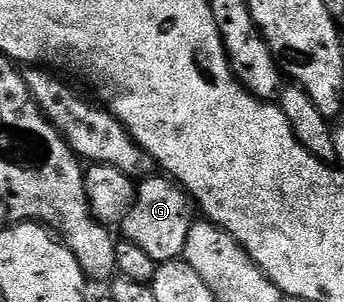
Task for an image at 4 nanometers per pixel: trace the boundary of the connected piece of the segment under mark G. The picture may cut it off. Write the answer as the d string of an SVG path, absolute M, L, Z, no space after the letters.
M144 178L138 184L135 203L123 219L121 232L123 231L122 238L126 242L139 246L144 253L149 253L149 257L153 257L155 263L162 264L178 260L182 256L193 222L193 203L186 190L170 178L151 178Z

